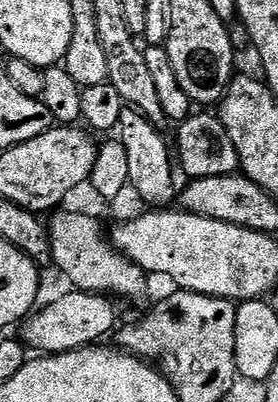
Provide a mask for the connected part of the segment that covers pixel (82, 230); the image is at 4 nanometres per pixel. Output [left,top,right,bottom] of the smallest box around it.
[49,211,148,300]

